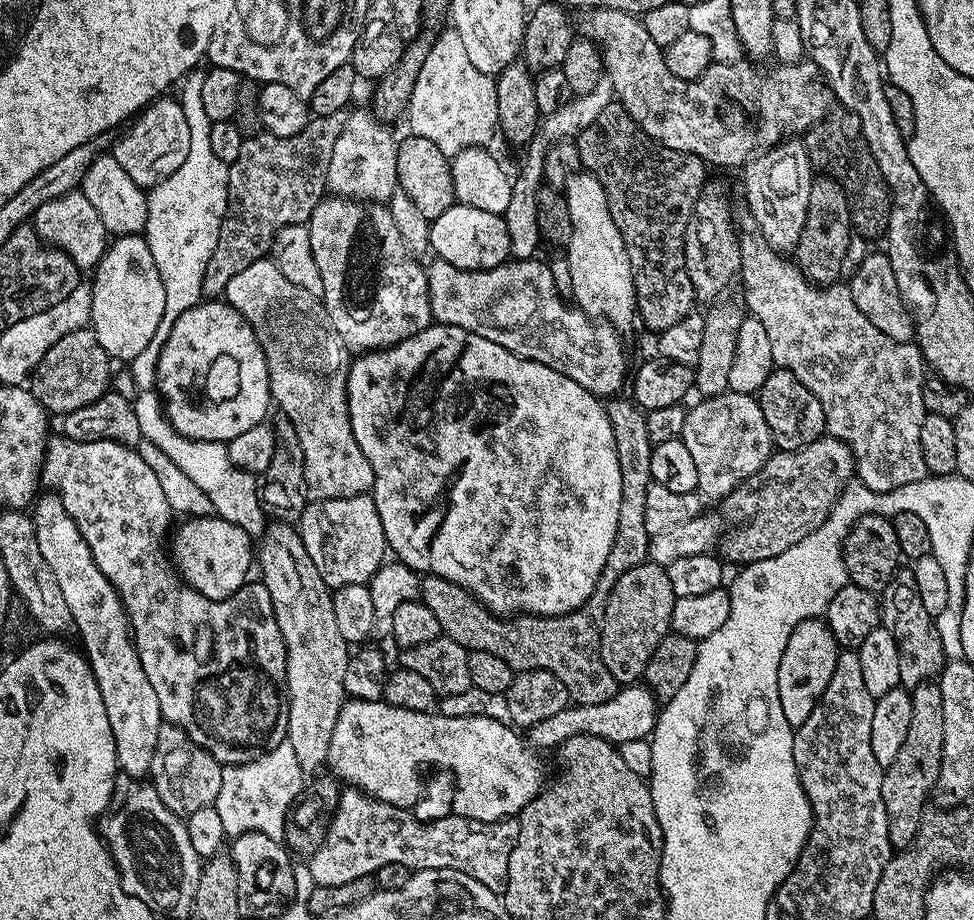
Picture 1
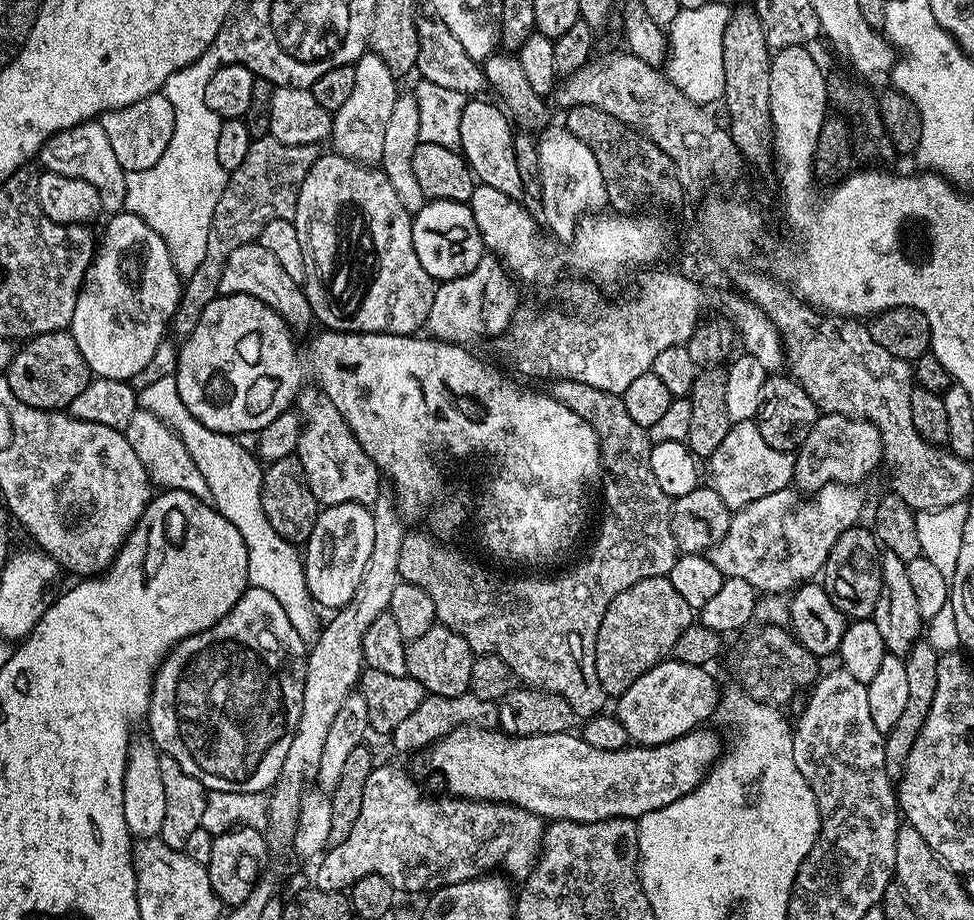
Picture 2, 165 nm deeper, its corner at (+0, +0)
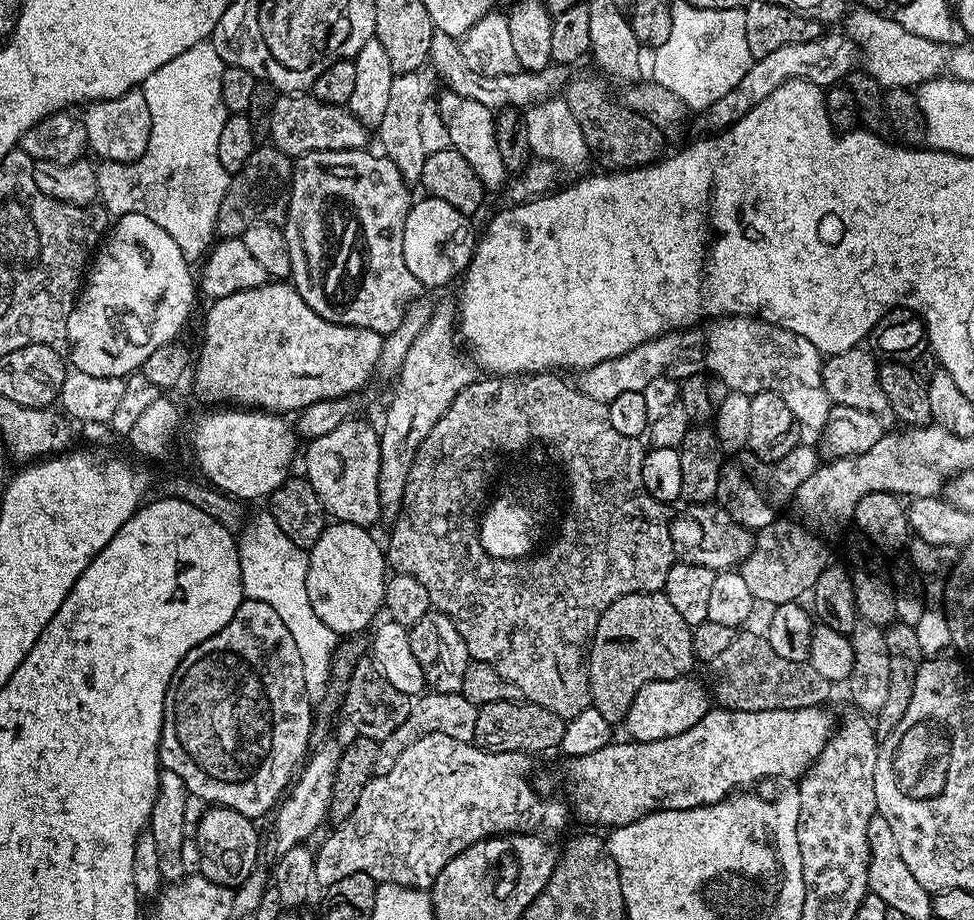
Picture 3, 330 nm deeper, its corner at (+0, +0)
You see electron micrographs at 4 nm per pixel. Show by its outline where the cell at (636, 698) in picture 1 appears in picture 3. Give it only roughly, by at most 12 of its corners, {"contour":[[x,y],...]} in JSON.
{"contour":[[687,676],[647,683],[624,727],[637,743],[684,733],[710,710]]}

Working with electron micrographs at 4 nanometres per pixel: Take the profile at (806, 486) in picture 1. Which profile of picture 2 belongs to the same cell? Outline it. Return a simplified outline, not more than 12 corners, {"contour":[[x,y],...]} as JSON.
{"contour":[[821,415],[794,456],[814,494],[856,486],[884,447],[868,420]]}

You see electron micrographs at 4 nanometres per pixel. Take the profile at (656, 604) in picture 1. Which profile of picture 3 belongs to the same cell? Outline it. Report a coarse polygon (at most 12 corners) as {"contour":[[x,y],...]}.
{"contour":[[663,591],[626,594],[586,653],[591,707],[626,720],[687,677],[692,628]]}

